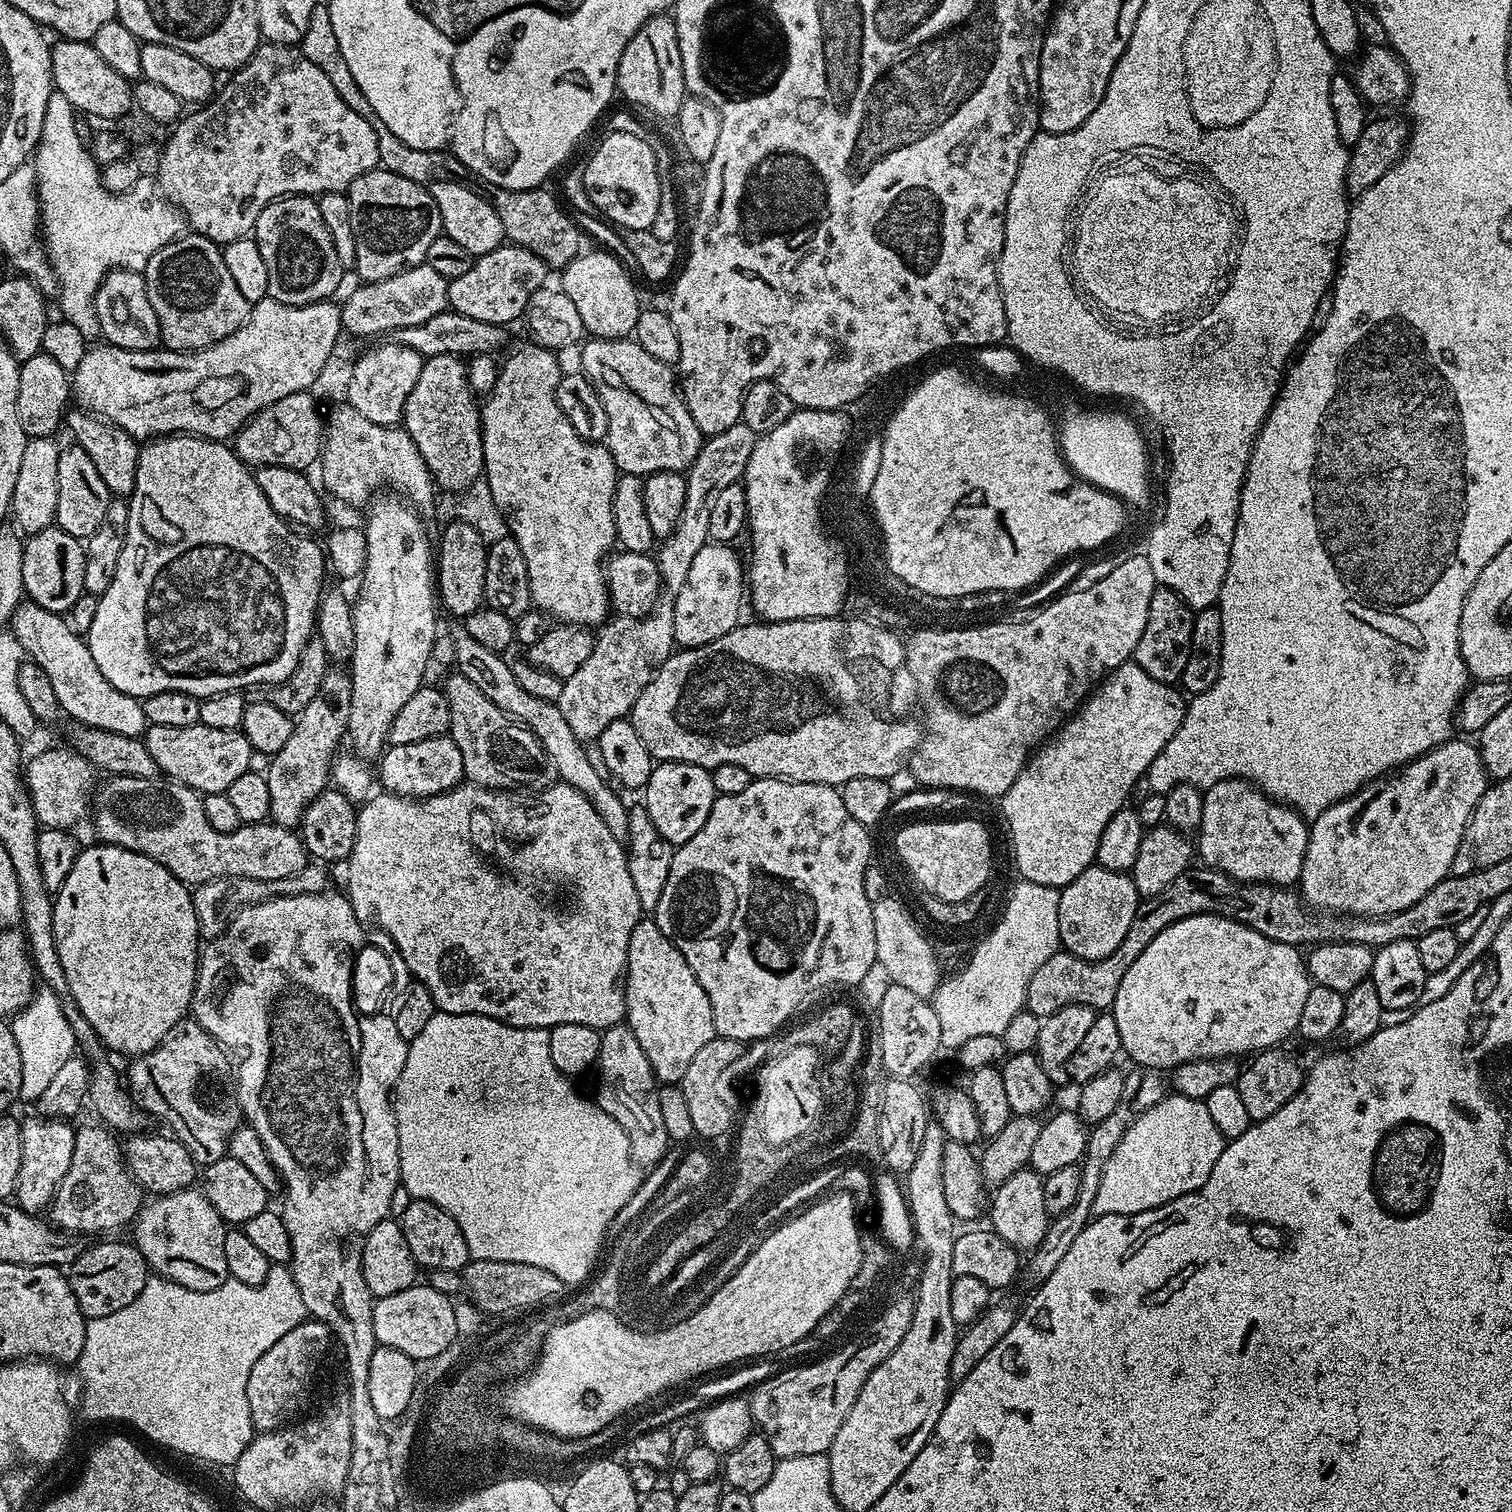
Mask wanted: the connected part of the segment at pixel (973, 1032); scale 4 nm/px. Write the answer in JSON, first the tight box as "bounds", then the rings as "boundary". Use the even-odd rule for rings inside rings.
{"bounds":[931,879,1060,1050],"boundary":[[[1025,879],[1013,883],[1012,886],[1016,894],[1012,898],[1011,907],[1006,912],[1004,922],[1000,924],[1000,928],[996,929],[998,934],[992,936],[991,940],[980,948],[973,960],[972,968],[969,968],[964,976],[960,976],[954,982],[943,979],[940,987],[936,989],[935,996],[931,997],[932,1009],[938,1014],[938,1022],[942,1026],[941,1049],[955,1050],[962,1046],[962,1042],[967,1042],[977,1035],[1003,1036],[1014,1014],[1025,1011],[1024,999],[1026,990],[1030,986],[1030,978],[1034,978],[1034,973],[1042,967],[1042,962],[1046,962],[1046,958],[1050,958],[1053,954],[1051,944],[1058,914],[1060,889],[1042,886],[1038,882],[1030,882]]]}

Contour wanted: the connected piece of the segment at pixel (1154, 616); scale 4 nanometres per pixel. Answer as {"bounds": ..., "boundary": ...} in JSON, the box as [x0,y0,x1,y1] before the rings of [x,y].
{"bounds":[1134,587,1194,685],"boundary":[[[1157,587],[1154,598],[1150,598],[1150,614],[1146,614],[1146,630],[1138,638],[1134,662],[1158,678],[1158,682],[1175,685],[1182,670],[1186,670],[1186,658],[1190,658],[1190,634],[1194,630],[1194,610],[1174,590]]]}

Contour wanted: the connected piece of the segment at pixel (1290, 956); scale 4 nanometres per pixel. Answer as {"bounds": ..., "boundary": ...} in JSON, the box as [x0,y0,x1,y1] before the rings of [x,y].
{"bounds":[1110,914,1313,1070],"boundary":[[[1214,914],[1182,918],[1166,926],[1138,954],[1134,966],[1126,970],[1126,978],[1118,986],[1118,998],[1112,1003],[1110,1014],[1118,1022],[1123,1055],[1140,1068],[1175,1070],[1186,1062],[1227,1056],[1244,1058],[1283,1045],[1283,1040],[1296,1032],[1306,994],[1313,986],[1300,952],[1299,947],[1274,942],[1258,934],[1258,930],[1250,930],[1250,926]]]}

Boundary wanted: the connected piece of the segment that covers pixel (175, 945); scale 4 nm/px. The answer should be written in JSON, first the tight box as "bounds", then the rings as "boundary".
{"bounds":[52,842,202,1058],"boundary":[[[96,842],[93,848],[85,847],[78,854],[66,882],[62,882],[62,890],[54,893],[52,902],[54,914],[54,942],[58,946],[58,962],[62,962],[62,971],[66,973],[66,982],[70,982],[70,994],[78,1002],[78,1010],[90,1022],[90,1026],[103,1041],[103,1047],[116,1052],[125,1052],[128,1058],[135,1058],[154,1050],[166,1038],[174,1025],[189,1015],[192,1006],[192,995],[196,989],[196,965],[200,963],[202,937],[198,930],[198,918],[194,918],[194,904],[189,885],[185,884],[166,866],[154,862],[154,858],[146,858],[146,854],[138,854],[134,850],[119,848],[113,844]]]}

